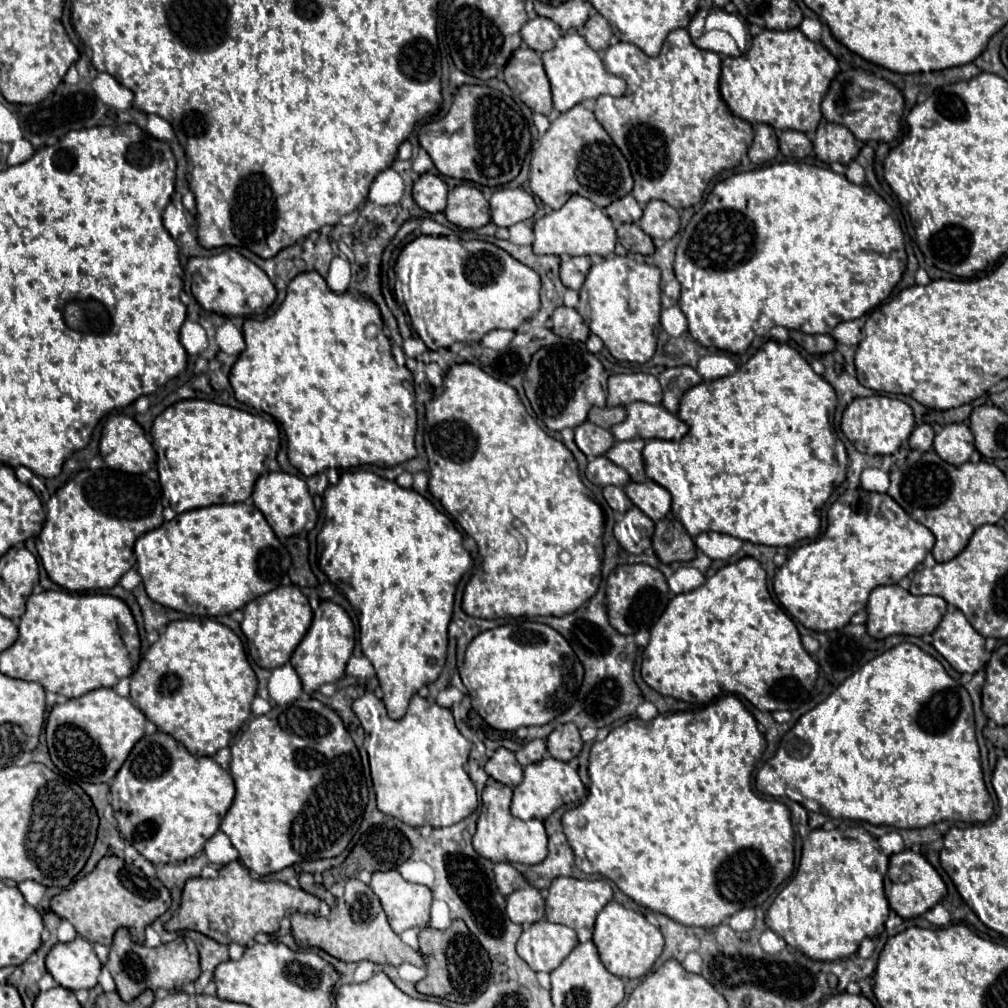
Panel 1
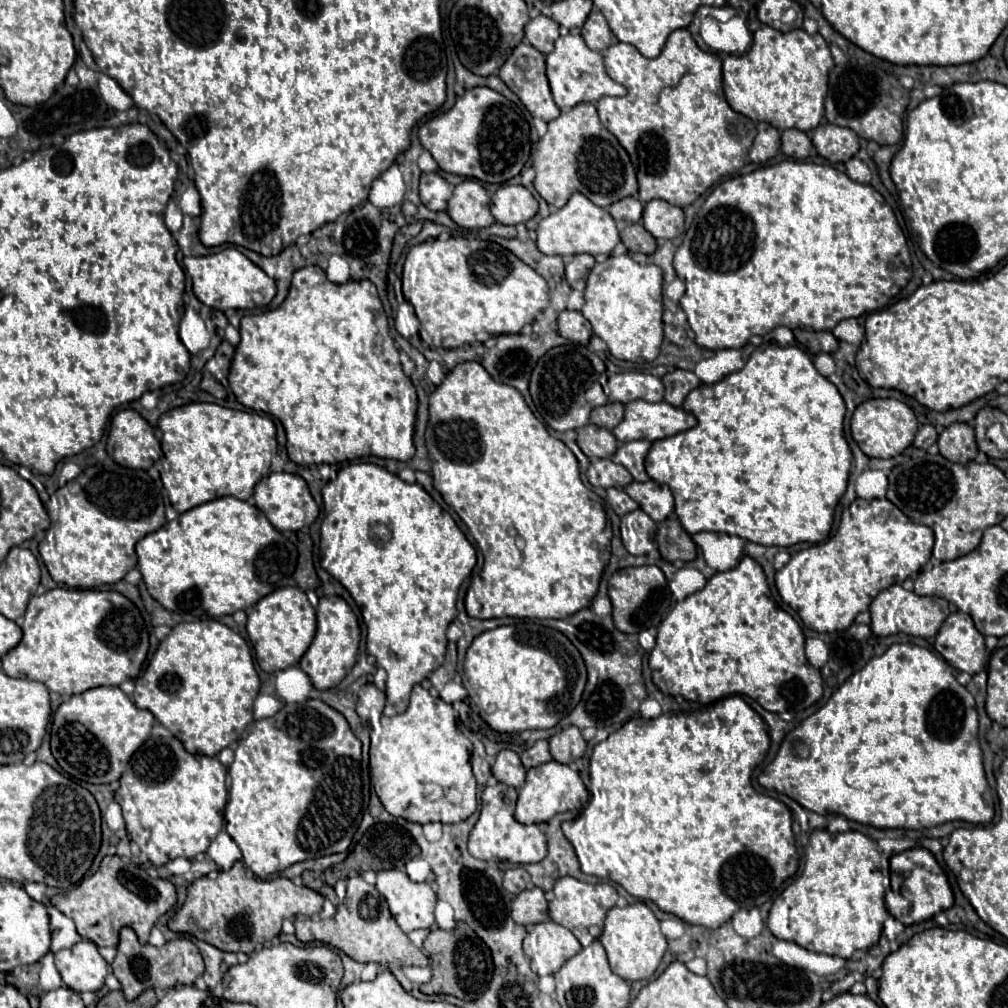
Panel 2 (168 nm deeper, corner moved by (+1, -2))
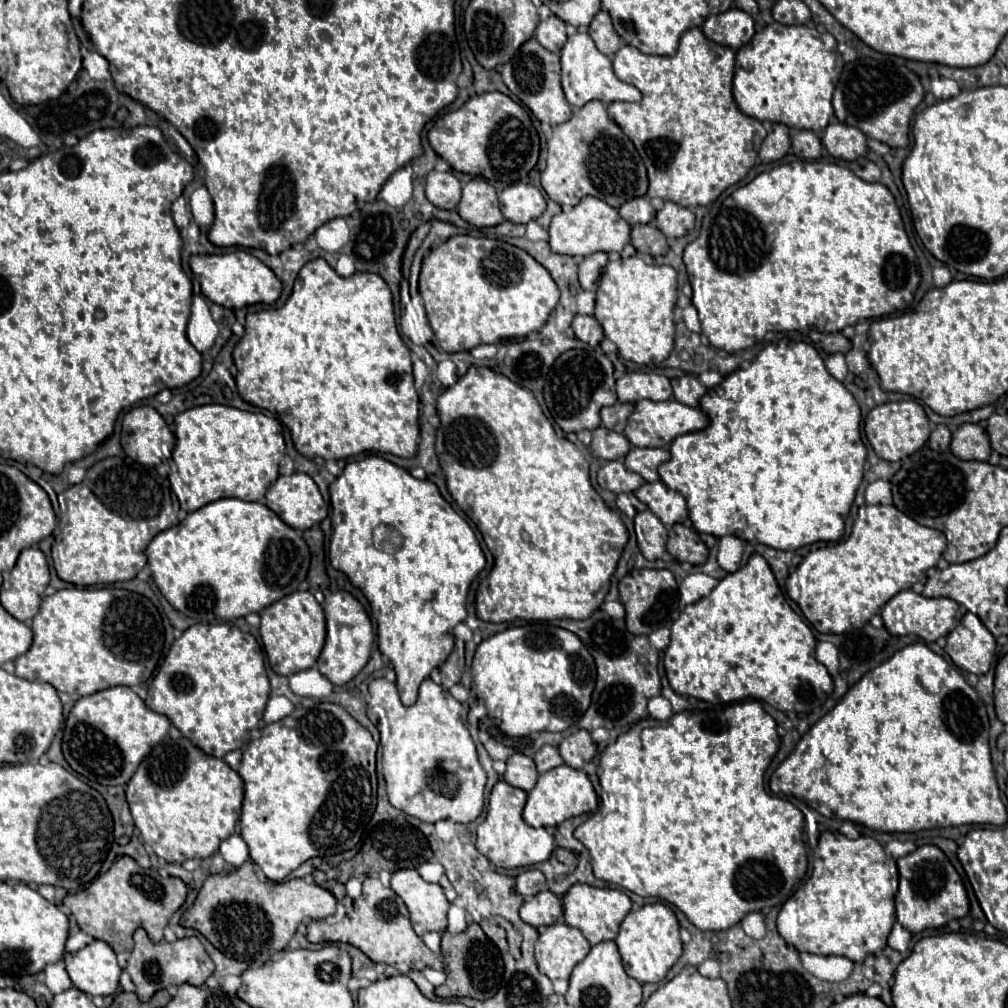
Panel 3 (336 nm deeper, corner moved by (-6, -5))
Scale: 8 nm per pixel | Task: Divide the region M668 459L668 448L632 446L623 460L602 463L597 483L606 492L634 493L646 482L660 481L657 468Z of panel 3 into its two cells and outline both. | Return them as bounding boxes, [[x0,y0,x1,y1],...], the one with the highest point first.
[[622,446,670,483],[597,460,646,493]]

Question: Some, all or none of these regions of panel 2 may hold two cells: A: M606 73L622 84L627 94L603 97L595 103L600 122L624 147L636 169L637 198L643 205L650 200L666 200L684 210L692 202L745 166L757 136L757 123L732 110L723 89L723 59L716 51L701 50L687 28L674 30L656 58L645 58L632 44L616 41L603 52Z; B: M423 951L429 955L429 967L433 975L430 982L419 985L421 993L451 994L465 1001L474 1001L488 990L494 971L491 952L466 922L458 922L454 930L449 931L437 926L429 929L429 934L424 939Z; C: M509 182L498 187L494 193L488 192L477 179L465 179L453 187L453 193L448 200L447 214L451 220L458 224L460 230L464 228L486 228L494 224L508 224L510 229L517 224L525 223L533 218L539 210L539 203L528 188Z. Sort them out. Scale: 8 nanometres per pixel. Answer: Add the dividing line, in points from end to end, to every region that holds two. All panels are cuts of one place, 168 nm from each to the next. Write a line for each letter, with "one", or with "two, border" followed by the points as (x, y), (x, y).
A: one
B: one
C: two, border (490, 193), (489, 210), (495, 223)

